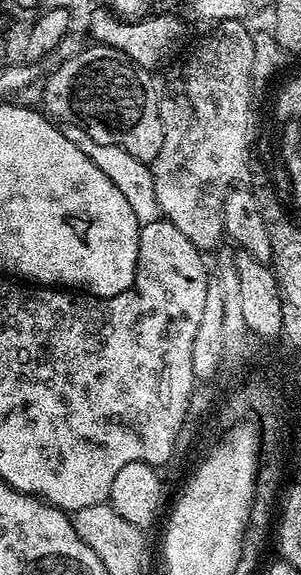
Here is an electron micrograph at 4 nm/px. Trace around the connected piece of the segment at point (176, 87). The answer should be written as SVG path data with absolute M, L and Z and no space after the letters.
M243 20L238 21L221 21L212 29L184 58L181 59L180 65L176 65L172 69L172 74L165 79L164 85L159 86L160 94L160 118L162 119L162 149L158 151L158 155L150 163L152 170L152 178L154 179L154 195L158 199L158 207L161 214L170 222L174 223L174 227L178 227L178 231L182 231L182 235L186 235L186 239L190 239L190 243L194 243L194 247L201 251L215 250L221 244L220 237L225 236L224 232L224 216L222 215L222 207L224 206L224 194L237 184L236 177L240 177L250 165L250 150L252 145L252 88L254 82L252 80L252 68L254 67L254 43L252 42L252 33L247 29Z

